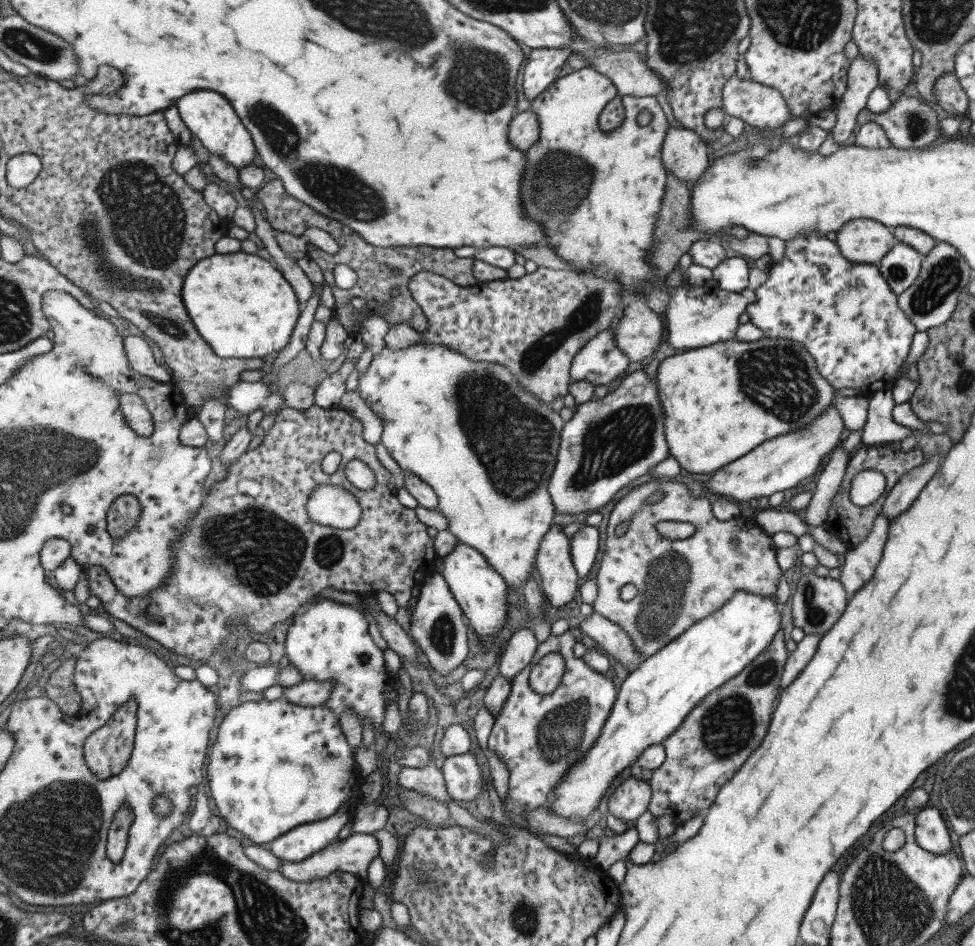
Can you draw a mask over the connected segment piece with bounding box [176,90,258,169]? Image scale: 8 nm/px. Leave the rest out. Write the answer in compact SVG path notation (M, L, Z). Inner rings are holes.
M197 90L185 95L176 105L189 130L195 134L210 154L222 156L235 169L255 164L258 150L252 133L249 132L228 97L213 90Z

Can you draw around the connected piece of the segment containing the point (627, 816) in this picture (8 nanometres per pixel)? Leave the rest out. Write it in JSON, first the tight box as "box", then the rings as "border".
{"box":[607,776,650,824],"border":[[[630,776],[620,783],[607,800],[608,812],[615,818],[634,824],[645,812],[650,800],[650,785]]]}

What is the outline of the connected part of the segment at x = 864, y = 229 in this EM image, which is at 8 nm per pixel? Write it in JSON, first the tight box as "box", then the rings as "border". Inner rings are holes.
{"box":[835,219,898,265],"border":[[[853,219],[836,230],[835,244],[851,264],[876,265],[898,242],[891,229],[871,219]]]}

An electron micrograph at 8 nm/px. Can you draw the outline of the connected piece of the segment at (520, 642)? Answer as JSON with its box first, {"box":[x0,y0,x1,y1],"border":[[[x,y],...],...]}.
{"box":[497,628,539,682],"border":[[[527,628],[517,629],[509,636],[505,648],[501,652],[497,666],[498,674],[510,682],[521,670],[531,665],[537,646],[539,643],[532,631]]]}

